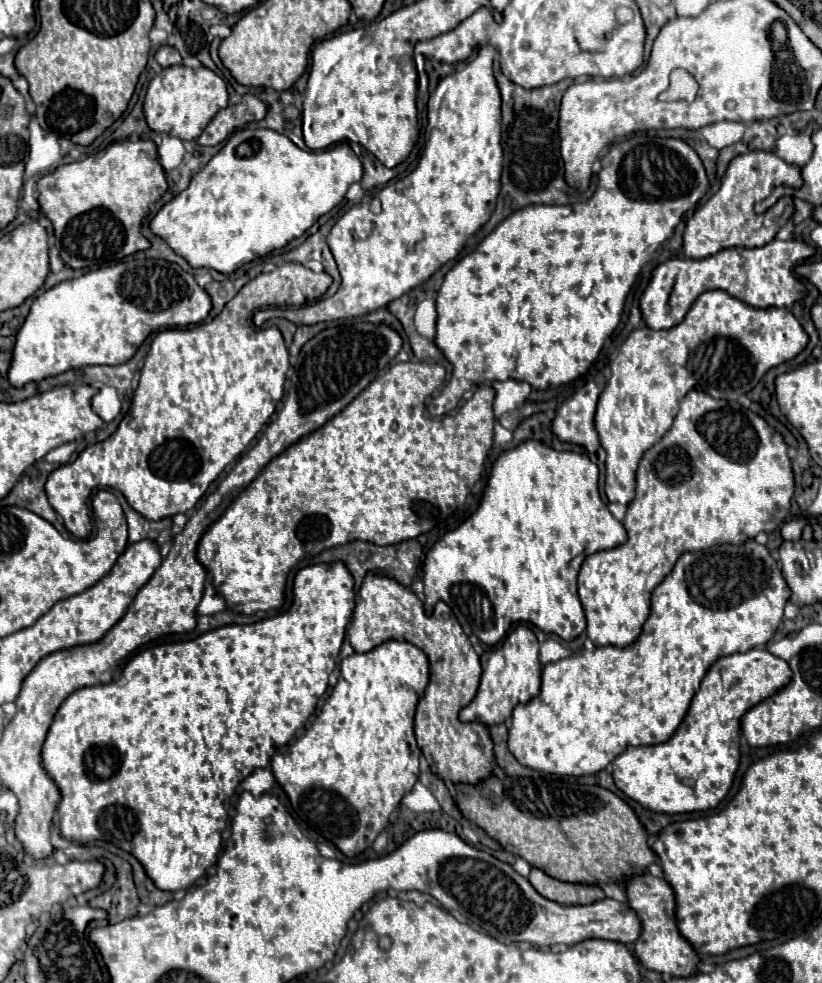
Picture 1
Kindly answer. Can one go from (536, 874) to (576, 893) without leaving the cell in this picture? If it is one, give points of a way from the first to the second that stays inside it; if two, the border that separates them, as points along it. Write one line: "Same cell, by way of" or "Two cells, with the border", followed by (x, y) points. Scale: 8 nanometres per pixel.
Same cell, by way of (555, 884)

